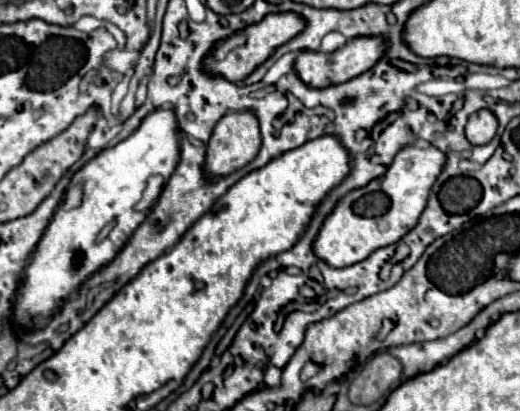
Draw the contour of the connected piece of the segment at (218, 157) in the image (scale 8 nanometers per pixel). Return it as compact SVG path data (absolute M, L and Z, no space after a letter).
M249 111L227 113L215 125L213 135L209 139L209 147L207 147L207 155L205 155L205 173L211 175L211 177L229 175L237 169L245 167L249 161L253 161L253 157L259 153L259 147L261 147L261 133L259 133L257 117Z

